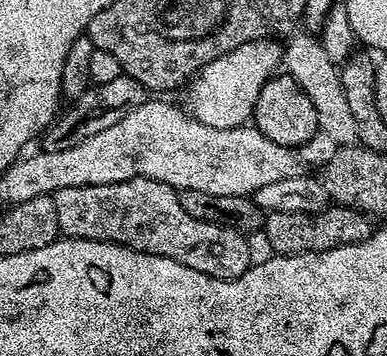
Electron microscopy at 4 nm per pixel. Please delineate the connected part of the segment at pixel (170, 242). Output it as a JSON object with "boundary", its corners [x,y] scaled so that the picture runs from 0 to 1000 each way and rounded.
{"boundary":[[[362,494],[284,517],[158,528],[137,542],[134,556],[160,666],[313,685],[393,719],[416,719],[426,708],[592,708],[602,725],[602,758],[618,767],[628,747],[649,747],[636,654],[494,612],[494,601],[463,579],[457,545],[460,531],[437,517]]]}

